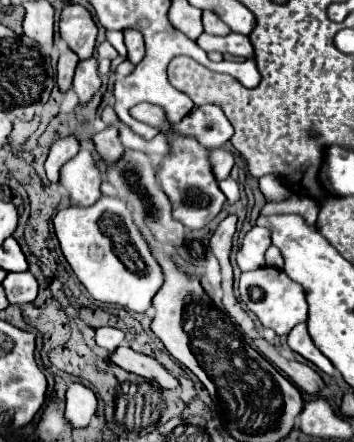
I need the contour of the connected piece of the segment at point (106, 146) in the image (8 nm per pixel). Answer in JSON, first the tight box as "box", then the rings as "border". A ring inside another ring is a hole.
{"box":[94,126,126,168],"border":[[[110,126],[98,132],[94,136],[94,146],[96,146],[98,156],[108,164],[108,168],[116,164],[124,156],[124,150],[126,150],[118,138],[118,126]]]}

